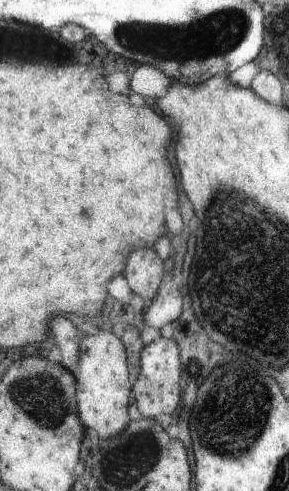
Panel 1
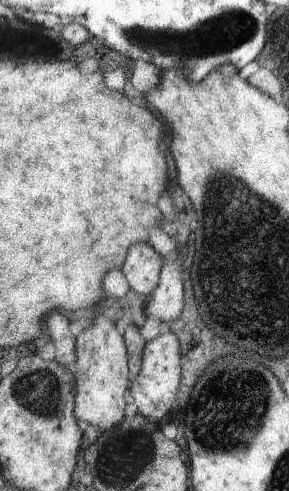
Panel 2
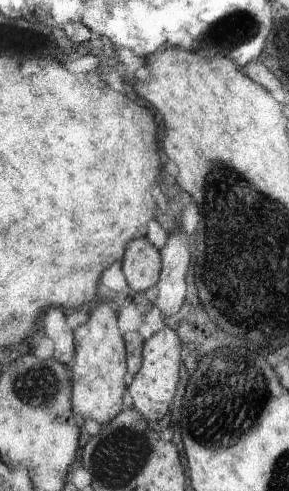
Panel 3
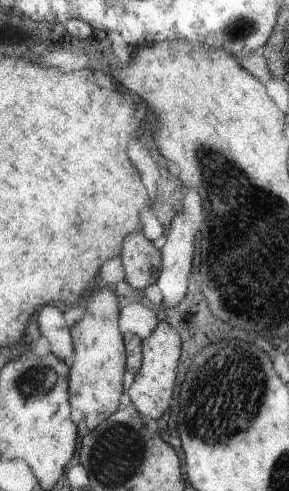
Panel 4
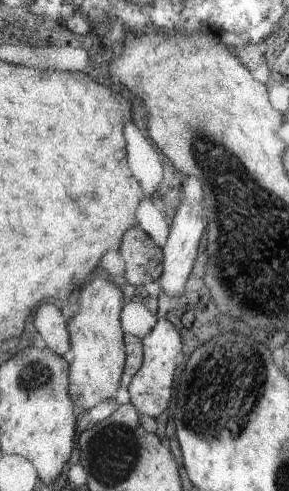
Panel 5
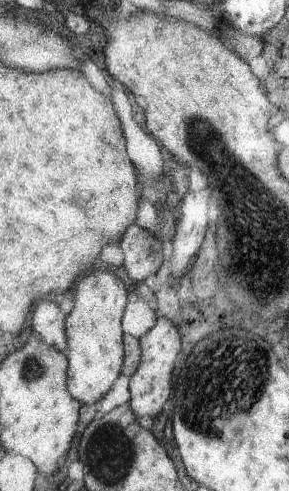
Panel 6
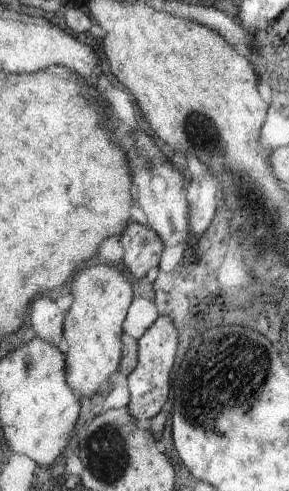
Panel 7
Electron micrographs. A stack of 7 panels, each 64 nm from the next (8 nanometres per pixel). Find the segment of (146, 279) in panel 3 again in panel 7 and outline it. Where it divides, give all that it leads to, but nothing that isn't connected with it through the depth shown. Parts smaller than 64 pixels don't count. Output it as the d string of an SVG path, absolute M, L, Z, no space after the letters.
M131 222L131 226L121 234L121 242L125 246L125 266L129 268L129 274L137 276L137 278L145 278L145 274L151 268L159 268L161 258L163 258L163 250L165 250L165 242L159 236L157 230L153 230L149 224L135 224Z

